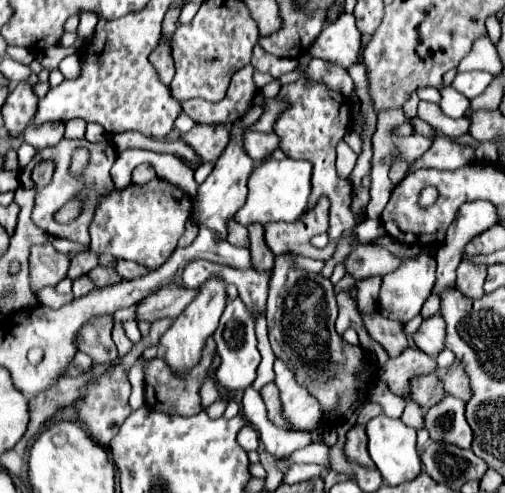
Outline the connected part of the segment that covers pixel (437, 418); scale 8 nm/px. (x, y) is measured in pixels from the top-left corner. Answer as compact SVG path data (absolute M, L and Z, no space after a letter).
M446 394L440 406L426 410L424 424L432 440L456 444L460 448L470 448L472 444L472 430L464 416L464 402L458 398L450 398Z

